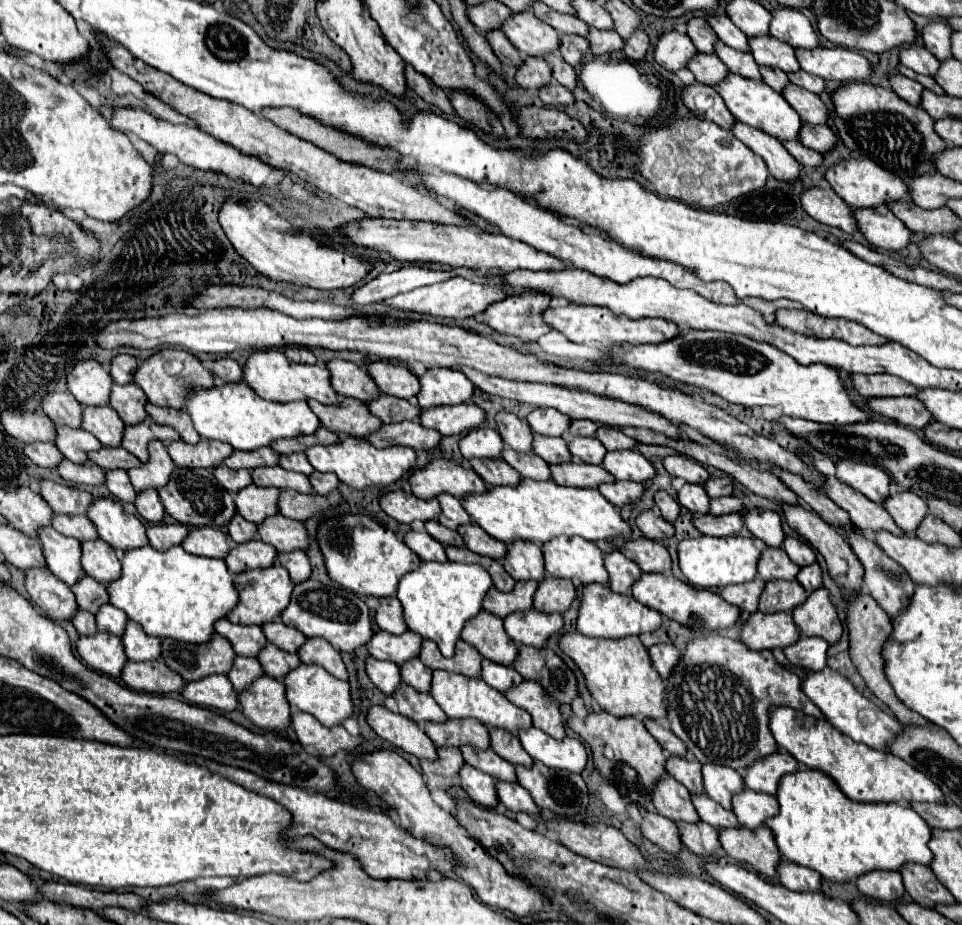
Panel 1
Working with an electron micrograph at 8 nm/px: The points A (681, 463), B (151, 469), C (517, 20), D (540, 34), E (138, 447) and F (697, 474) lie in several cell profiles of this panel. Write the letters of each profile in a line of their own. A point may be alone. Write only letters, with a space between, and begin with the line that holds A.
A F
B
C D
E

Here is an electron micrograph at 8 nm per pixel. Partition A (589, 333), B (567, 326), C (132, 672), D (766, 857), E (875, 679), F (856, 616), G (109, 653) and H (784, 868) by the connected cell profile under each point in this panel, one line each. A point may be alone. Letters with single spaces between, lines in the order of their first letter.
A B
C
D
E F
G
H

